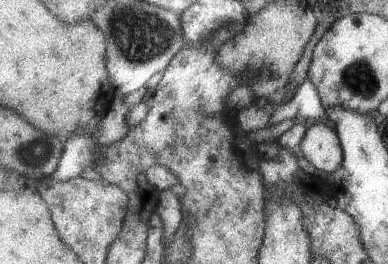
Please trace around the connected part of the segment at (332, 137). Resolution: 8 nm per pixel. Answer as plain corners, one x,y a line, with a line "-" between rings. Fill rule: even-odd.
324,122
310,125
300,150
314,167
329,175
335,173
345,161
339,132

